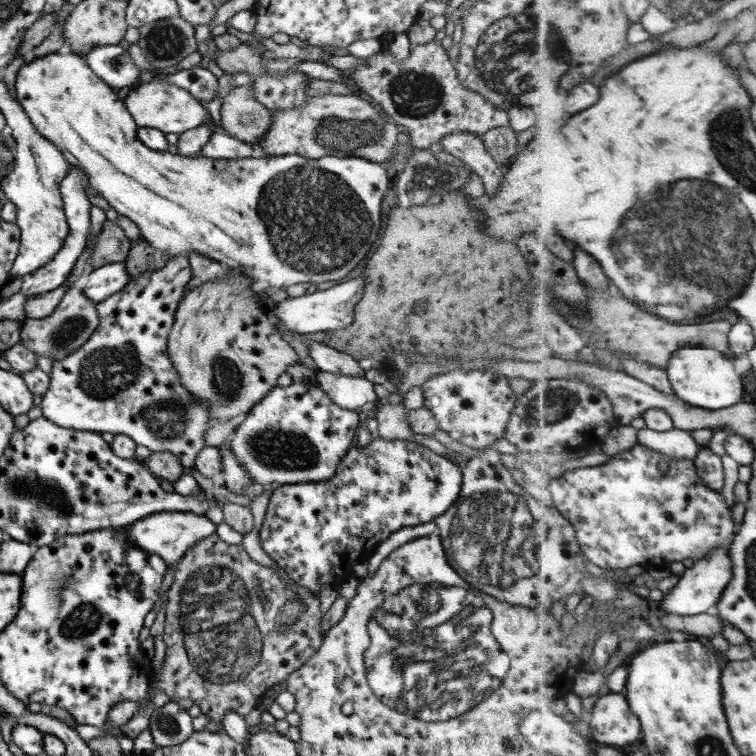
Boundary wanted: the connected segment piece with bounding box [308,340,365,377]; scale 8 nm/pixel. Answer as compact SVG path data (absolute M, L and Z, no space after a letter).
M318 340L308 341L308 352L320 371L352 377L363 377L365 373L356 358L344 351L337 351L324 343L319 343Z

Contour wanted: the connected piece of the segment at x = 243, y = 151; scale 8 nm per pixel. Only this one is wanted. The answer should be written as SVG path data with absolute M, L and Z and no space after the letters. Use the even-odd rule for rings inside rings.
M224 130L213 132L210 140L199 150L199 154L208 158L243 159L252 156L251 145L230 136Z

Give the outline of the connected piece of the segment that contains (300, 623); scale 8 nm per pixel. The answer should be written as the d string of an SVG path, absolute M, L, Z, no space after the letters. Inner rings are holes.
M216 533L199 540L177 563L172 582L167 591L166 619L163 640L166 656L162 668L150 681L150 696L159 688L172 700L191 698L211 721L221 722L227 712L246 716L277 682L306 663L323 643L319 624L322 620L320 601L306 586L293 582L285 585L274 569L252 560L241 544L231 545L220 540ZM289 600L299 600L303 611L284 630L279 625L279 614ZM248 604L254 610L246 614Z

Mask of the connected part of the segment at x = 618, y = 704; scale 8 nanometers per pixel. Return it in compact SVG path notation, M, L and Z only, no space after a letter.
M609 692L597 697L592 711L593 738L599 745L626 746L645 734L642 721L633 711L626 693Z

